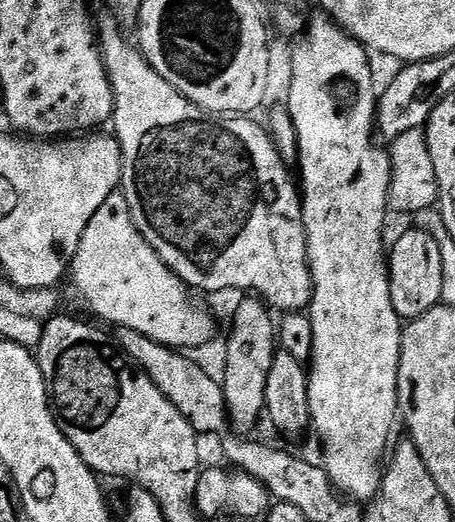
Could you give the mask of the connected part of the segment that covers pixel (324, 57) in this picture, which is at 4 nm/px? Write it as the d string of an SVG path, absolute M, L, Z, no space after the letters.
M319 17L307 19L301 42L292 50L292 83L288 86L286 102L300 149L298 189L302 195L300 207L308 245L308 267L312 273L312 301L306 307L314 332L308 399L311 425L314 430L316 426L317 436L324 441L324 471L337 490L361 504L368 504L379 495L388 437L392 434L392 425L398 422L396 385L402 319L394 312L390 300L386 242L384 246L384 221L390 215L388 189L392 160L385 147L383 150L376 146L374 137L378 86L372 83L369 51L331 18Z

